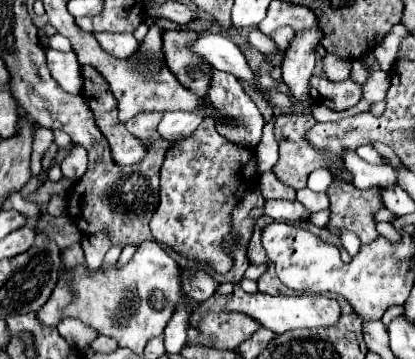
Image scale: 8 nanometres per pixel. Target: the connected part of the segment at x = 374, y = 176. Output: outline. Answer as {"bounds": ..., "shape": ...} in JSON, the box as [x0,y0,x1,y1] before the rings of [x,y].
{"bounds":[342,149,398,189],"shape":[[[342,149],[342,159],[346,169],[352,173],[354,177],[354,185],[358,189],[368,189],[374,185],[386,185],[386,187],[398,187],[396,185],[396,173],[390,165],[370,165],[366,161],[362,161],[352,149]]]}

